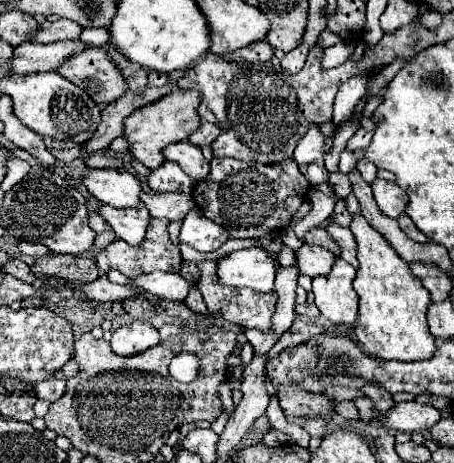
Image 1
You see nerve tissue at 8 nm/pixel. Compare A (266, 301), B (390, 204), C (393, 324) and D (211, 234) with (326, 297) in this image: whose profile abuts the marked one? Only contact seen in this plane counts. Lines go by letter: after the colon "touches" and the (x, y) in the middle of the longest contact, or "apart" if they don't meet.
A: apart
B: apart
C: touches (356, 292)
D: apart

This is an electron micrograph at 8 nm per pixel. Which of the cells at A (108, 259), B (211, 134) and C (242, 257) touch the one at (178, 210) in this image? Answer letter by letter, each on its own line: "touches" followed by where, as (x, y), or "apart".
A: touches (160, 218)
B: apart
C: apart

